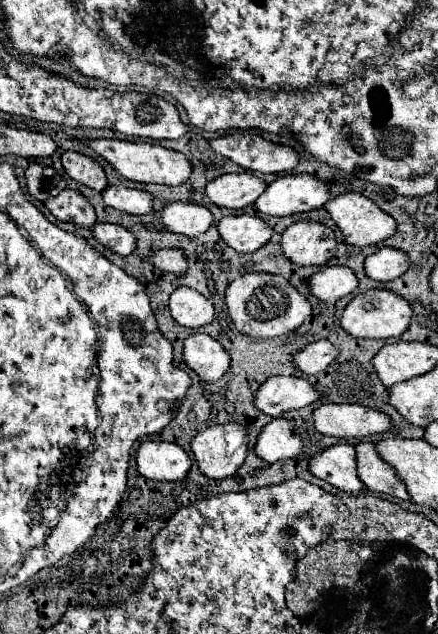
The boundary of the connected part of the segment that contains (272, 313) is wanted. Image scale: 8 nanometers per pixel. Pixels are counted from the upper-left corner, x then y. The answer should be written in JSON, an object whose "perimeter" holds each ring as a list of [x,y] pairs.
{"perimeter":[[[247,273],[231,281],[225,291],[225,305],[239,333],[261,339],[285,335],[297,329],[311,315],[309,301],[293,291],[293,285],[287,279],[271,273]]]}

